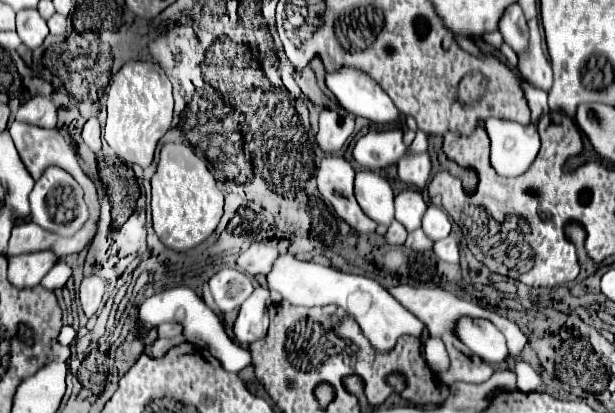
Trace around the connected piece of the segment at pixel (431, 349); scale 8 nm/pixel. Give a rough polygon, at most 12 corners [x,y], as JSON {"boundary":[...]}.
{"boundary":[[428,338],[426,360],[438,370],[438,362],[448,362],[446,346],[440,338]]}

